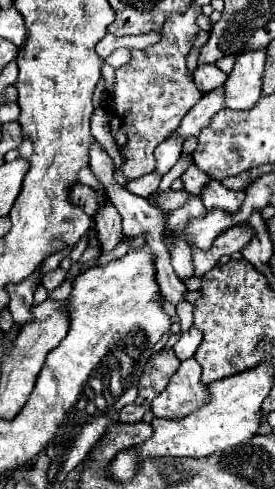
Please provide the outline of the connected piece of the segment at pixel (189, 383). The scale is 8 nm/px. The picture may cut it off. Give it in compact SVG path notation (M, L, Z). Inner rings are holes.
M195 358L181 362L167 390L153 400L151 412L159 418L181 418L183 414L193 412L197 406L205 404L209 400L209 392L199 378L201 366Z

